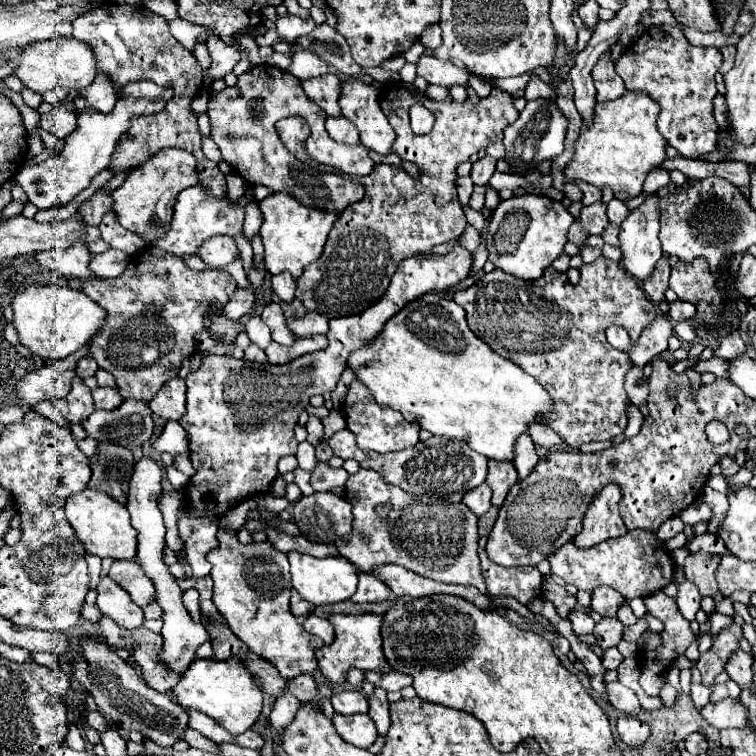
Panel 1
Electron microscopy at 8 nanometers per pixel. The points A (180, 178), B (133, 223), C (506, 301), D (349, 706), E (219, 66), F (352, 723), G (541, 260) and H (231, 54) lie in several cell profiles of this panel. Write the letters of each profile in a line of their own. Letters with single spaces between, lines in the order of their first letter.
A B
C
D
E H
F
G

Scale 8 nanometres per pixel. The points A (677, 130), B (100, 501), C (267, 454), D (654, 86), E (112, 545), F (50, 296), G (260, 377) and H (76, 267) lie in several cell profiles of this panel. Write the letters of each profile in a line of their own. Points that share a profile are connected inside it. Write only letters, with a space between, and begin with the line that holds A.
A D
B E
C G
F
H

